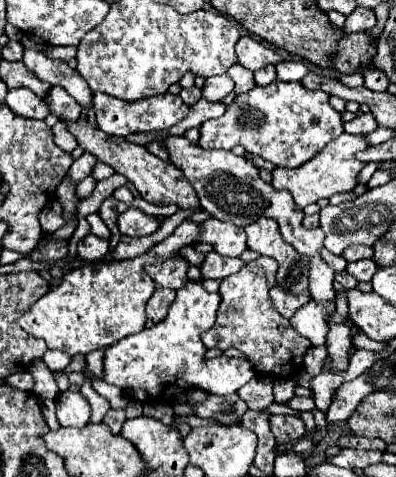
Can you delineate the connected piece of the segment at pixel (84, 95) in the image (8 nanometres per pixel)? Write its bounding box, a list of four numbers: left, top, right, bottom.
[22,48,94,110]

